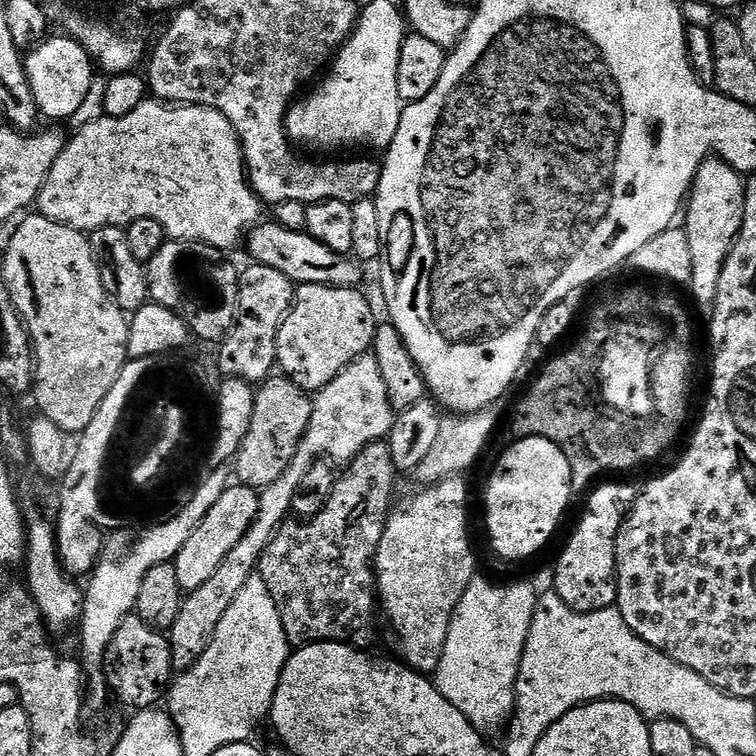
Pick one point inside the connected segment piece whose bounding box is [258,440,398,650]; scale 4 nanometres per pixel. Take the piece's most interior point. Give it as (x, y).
(321, 573)

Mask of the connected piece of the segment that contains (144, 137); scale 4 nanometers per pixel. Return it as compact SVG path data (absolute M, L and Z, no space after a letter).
M149 98L142 102L142 106L138 106L138 110L134 110L122 118L104 115L101 120L90 122L90 126L79 129L73 135L76 137L73 140L69 139L65 143L62 154L58 154L58 162L54 162L54 166L40 191L39 215L50 218L59 224L70 226L74 230L85 234L91 234L100 228L127 226L142 218L154 218L154 222L162 222L166 234L173 241L194 240L196 243L205 245L208 248L219 248L221 250L236 248L239 244L241 247L242 241L247 237L249 231L261 223L260 208L262 209L262 201L252 191L252 186L249 183L244 166L244 151L240 145L236 127L233 126L231 119L225 113L223 116L218 109L219 107L206 104L165 104L155 98Z

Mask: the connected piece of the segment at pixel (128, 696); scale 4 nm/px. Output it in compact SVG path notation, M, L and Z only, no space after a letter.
M128 616L114 630L110 646L104 655L103 674L108 680L109 689L131 710L152 710L159 700L165 699L174 679L172 651L168 637L161 629L152 628L141 616Z

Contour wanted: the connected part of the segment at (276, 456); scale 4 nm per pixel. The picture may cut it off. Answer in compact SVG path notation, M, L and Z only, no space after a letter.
M283 374L273 375L256 388L254 418L250 418L250 430L242 438L242 446L236 451L235 479L248 488L263 490L274 486L290 466L306 430L310 426L313 397Z

